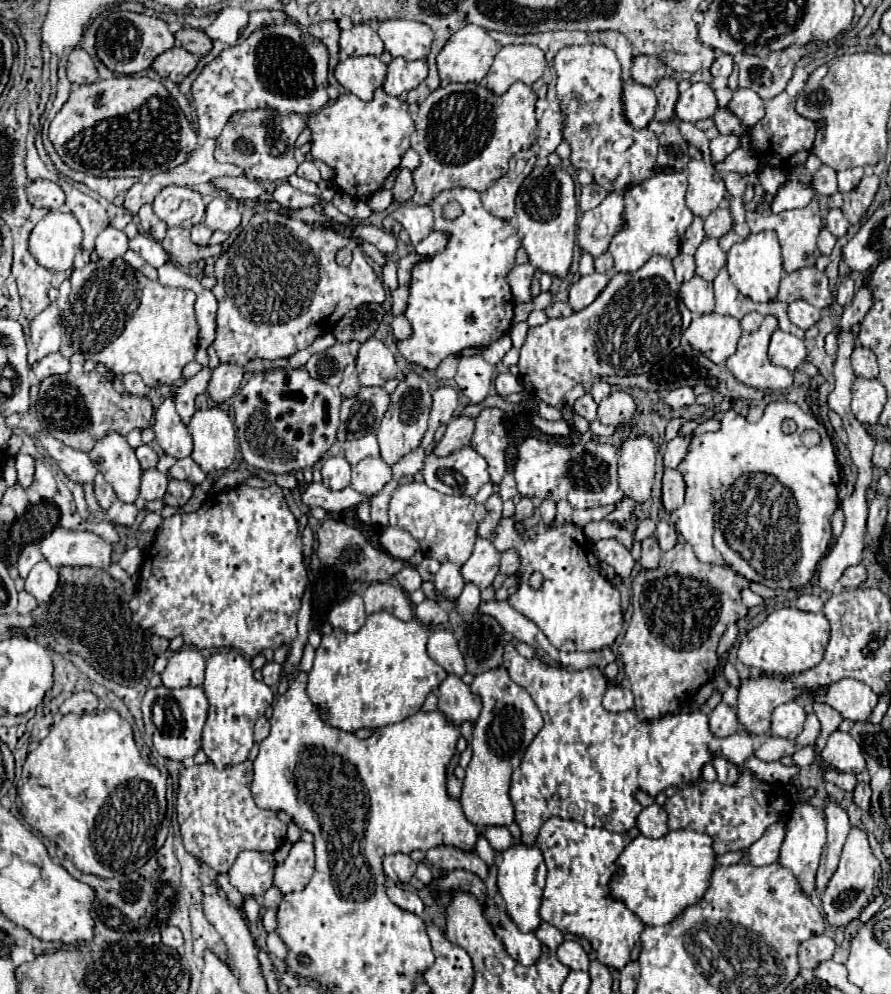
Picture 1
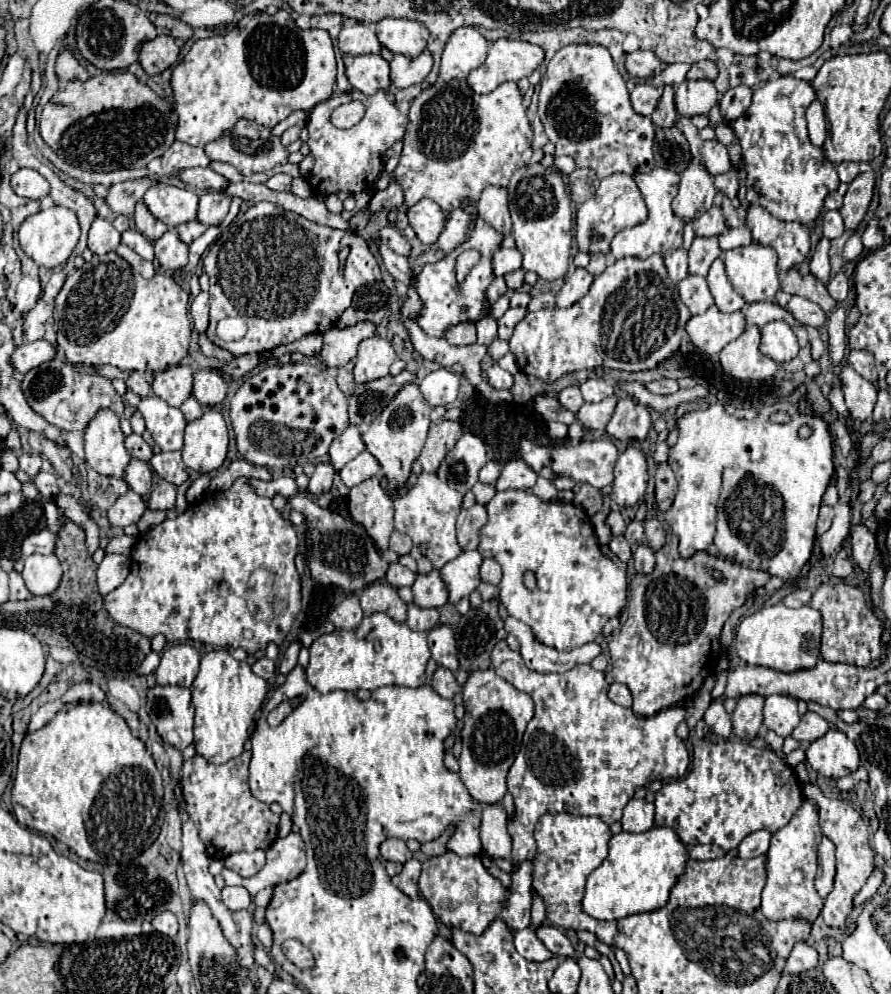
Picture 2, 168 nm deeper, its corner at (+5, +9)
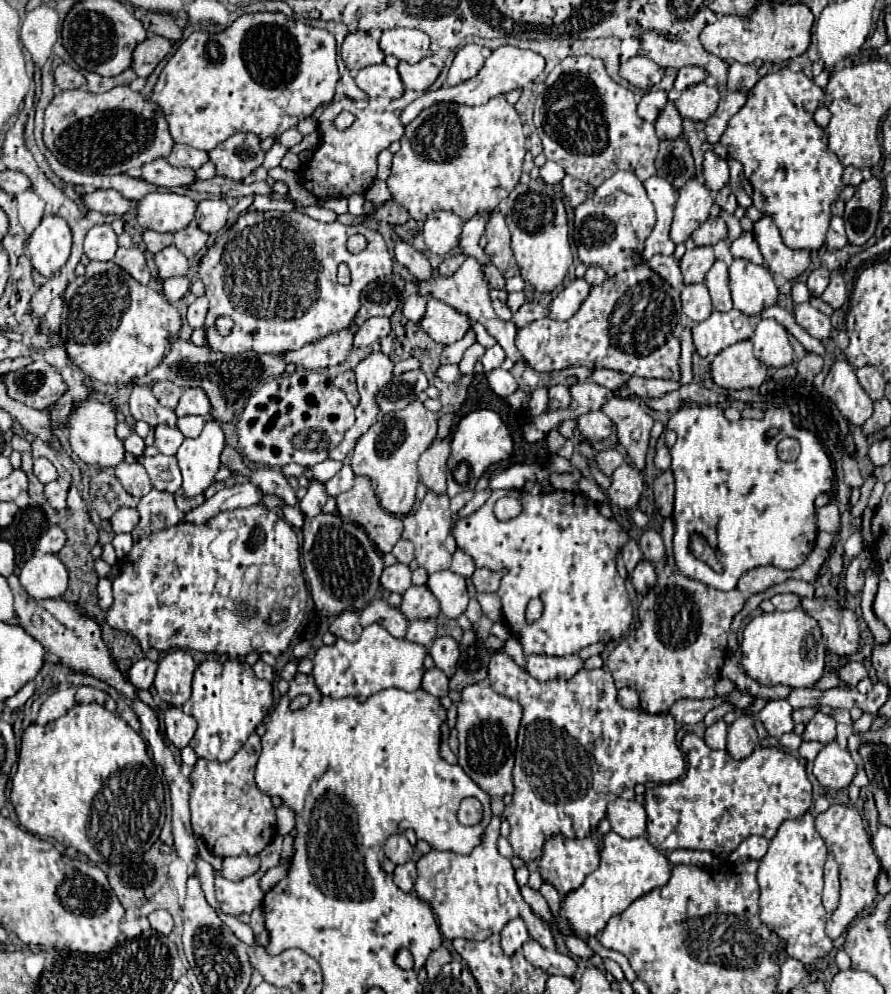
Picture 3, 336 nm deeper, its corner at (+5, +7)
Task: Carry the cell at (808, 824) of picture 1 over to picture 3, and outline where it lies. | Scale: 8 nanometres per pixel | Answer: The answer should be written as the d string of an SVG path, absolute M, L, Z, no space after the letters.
M811 813L785 821L779 827L777 835L771 839L769 851L759 861L757 871L757 881L761 887L761 921L783 941L789 957L795 957L807 965L807 971L813 971L815 961L833 951L833 941L825 933L827 911L821 905L827 847L817 835L813 821L815 817Z

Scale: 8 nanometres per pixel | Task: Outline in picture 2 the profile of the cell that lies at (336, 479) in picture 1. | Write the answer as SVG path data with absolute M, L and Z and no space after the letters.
M331 461L327 463L317 463L315 467L315 473L311 475L309 479L309 487L307 491L313 493L313 495L319 495L319 493L325 493L333 487L333 477L335 477L335 467Z

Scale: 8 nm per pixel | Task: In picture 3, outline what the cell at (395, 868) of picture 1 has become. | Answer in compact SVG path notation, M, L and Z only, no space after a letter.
M403 833L391 835L391 837L387 839L383 851L385 851L387 859L391 859L395 865L407 863L407 861L411 861L411 857L413 857L413 847L411 847L411 843L407 841L407 837L405 837Z

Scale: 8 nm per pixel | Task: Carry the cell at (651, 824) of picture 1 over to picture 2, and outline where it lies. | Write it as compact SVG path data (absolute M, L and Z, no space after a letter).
M631 799L627 803L627 807L623 809L623 819L621 819L623 831L643 833L643 831L653 829L655 827L653 815L655 815L653 803L645 801L645 799Z

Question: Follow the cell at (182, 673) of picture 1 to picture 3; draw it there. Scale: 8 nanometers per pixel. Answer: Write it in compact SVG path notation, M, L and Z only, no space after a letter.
M175 649L169 651L161 661L155 677L155 689L159 697L169 705L183 705L191 697L191 679L195 671L195 661L189 651Z

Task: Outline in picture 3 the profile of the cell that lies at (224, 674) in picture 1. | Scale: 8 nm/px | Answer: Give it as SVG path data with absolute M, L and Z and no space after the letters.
M207 659L195 669L193 677L193 693L191 699L183 705L183 711L197 721L197 731L191 739L191 747L195 749L197 757L213 759L213 761L229 761L247 741L247 737L255 731L255 727L265 719L265 715L273 707L273 687L269 681L255 677L253 669L243 661L225 661L219 663L217 659Z

